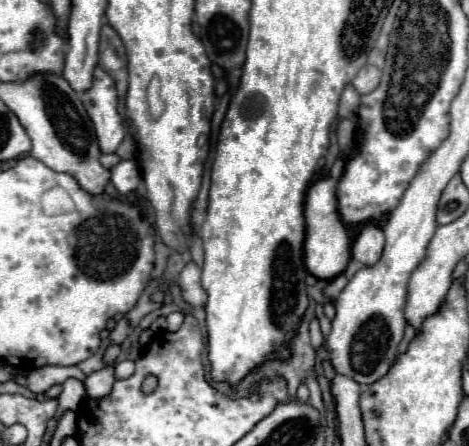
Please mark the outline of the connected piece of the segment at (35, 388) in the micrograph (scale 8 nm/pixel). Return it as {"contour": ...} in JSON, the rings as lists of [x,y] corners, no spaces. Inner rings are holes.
{"contour":[[[44,366],[40,370],[30,372],[30,376],[26,380],[26,388],[34,394],[44,394],[50,386],[62,384],[70,376],[78,378],[78,380],[86,378],[76,366]]]}

